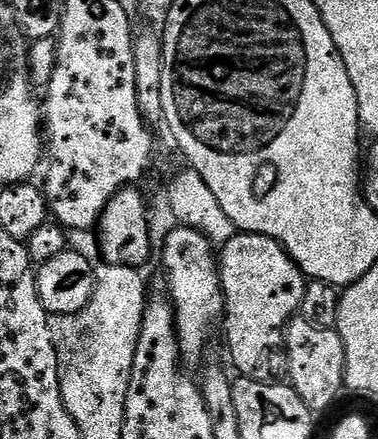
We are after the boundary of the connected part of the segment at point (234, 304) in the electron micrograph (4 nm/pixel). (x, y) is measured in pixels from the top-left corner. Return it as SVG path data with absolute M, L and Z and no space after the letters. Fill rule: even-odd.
M238 232L234 238L220 246L220 257L216 265L222 291L224 326L226 322L226 350L230 353L230 362L238 369L239 375L257 375L257 370L262 366L262 358L269 356L273 346L283 345L286 323L299 313L308 279L291 260L290 253L275 238L263 234Z

